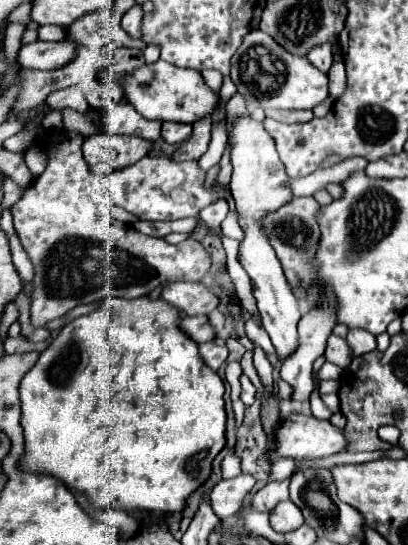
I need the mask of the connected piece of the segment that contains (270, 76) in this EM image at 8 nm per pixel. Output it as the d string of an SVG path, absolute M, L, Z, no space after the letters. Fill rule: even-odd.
M249 31L241 49L235 53L235 57L231 57L231 79L249 105L263 109L311 111L329 97L325 73L319 73L319 69L315 69L305 57L287 53L277 41L261 31Z

